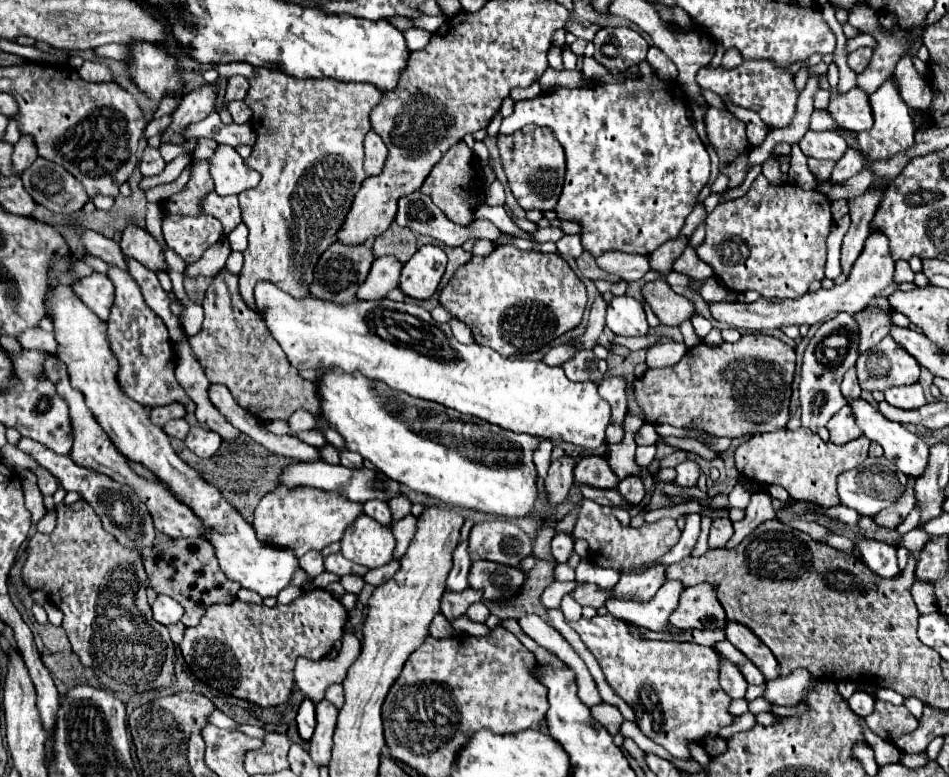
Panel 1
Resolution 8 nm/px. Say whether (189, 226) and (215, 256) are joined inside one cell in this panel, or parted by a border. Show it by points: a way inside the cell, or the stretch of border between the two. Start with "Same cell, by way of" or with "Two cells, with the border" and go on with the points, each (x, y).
Two cells, with the border (188, 264), (195, 263), (198, 259), (201, 259), (204, 251), (214, 246), (214, 243), (221, 240), (224, 235)

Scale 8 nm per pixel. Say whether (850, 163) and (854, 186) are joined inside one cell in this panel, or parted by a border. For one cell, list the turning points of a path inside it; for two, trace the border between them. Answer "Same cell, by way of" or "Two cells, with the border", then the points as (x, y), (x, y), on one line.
Two cells, with the border (833, 184), (843, 183), (844, 181), (846, 181), (846, 179), (850, 179), (850, 177), (857, 175), (866, 166)

